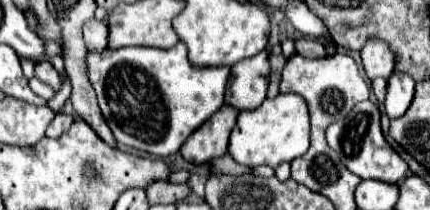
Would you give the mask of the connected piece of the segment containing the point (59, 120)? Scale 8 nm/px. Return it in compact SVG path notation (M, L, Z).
M57 113L55 115L55 119L51 121L51 125L47 127L47 137L51 137L51 139L57 139L57 137L61 137L65 131L69 131L69 127L73 125L73 117L71 115L65 115L65 113Z

